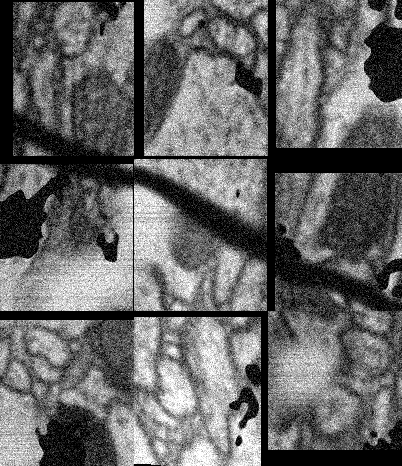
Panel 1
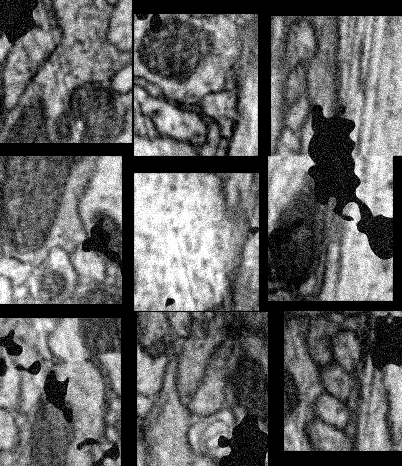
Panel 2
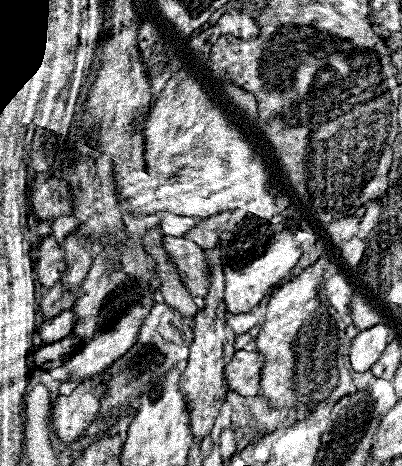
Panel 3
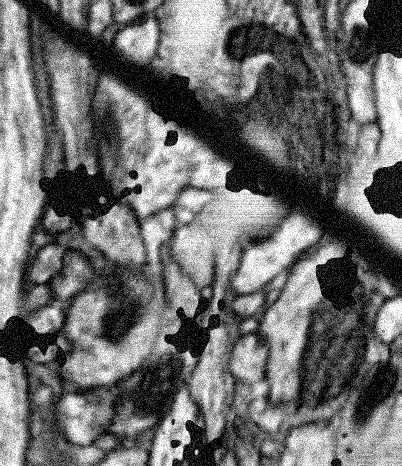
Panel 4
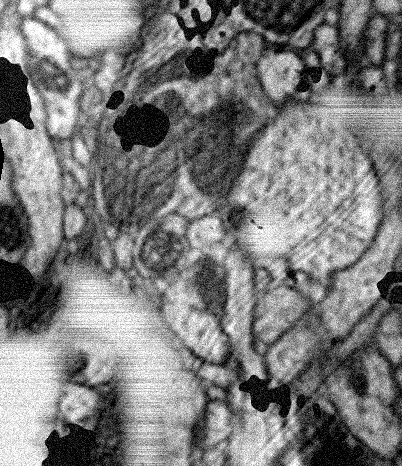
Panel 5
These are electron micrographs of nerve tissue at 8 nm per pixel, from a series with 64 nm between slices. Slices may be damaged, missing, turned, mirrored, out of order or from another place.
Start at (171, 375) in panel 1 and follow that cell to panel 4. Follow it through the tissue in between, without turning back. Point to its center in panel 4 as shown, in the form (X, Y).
(246, 361)

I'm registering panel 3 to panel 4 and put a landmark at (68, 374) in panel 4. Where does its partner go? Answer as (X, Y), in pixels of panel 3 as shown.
(61, 377)

